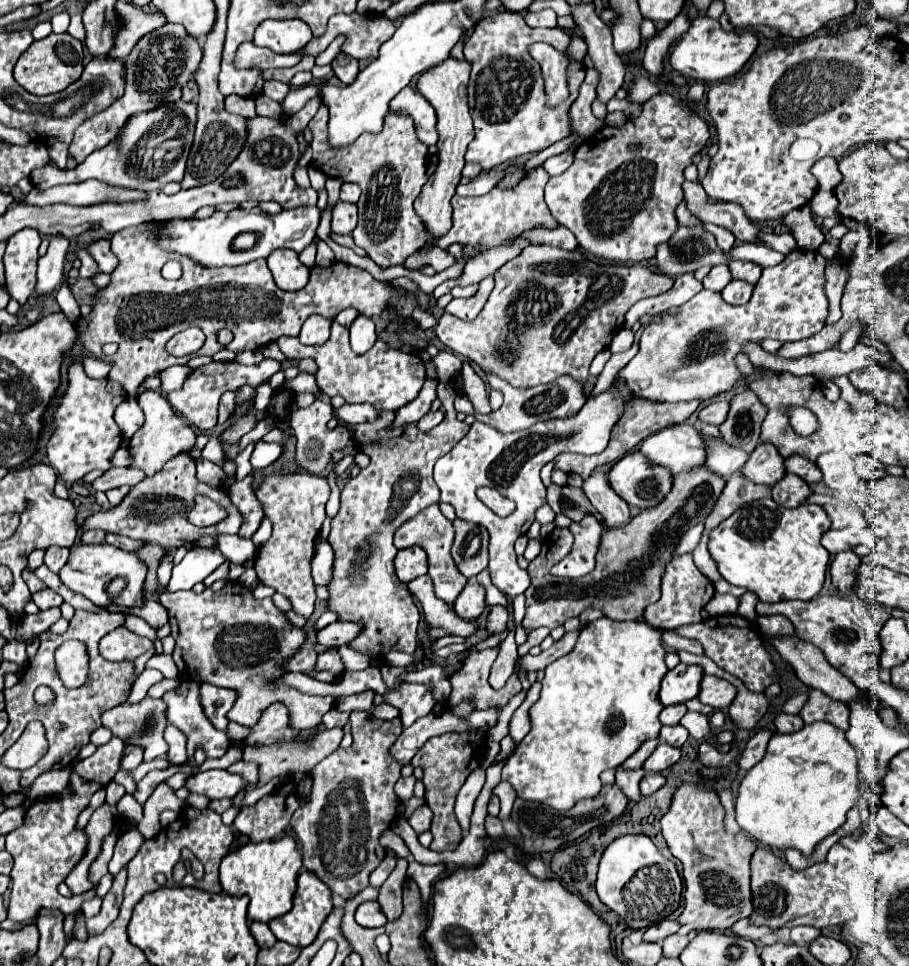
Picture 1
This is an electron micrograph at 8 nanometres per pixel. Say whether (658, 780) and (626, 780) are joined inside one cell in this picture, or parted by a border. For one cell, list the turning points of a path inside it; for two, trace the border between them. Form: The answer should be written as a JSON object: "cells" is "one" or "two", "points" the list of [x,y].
{"cells":"two","points":[[641,796],[639,784],[642,780],[642,777],[644,777],[645,772]]}

